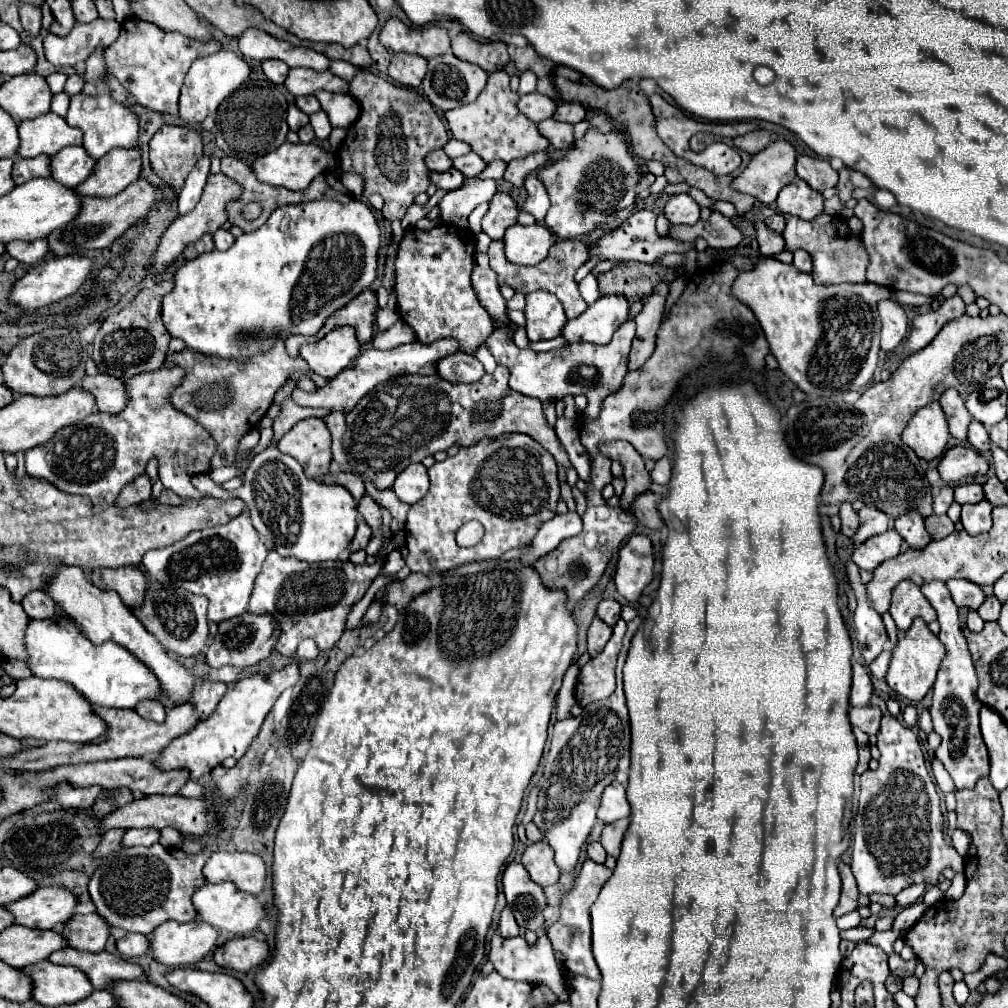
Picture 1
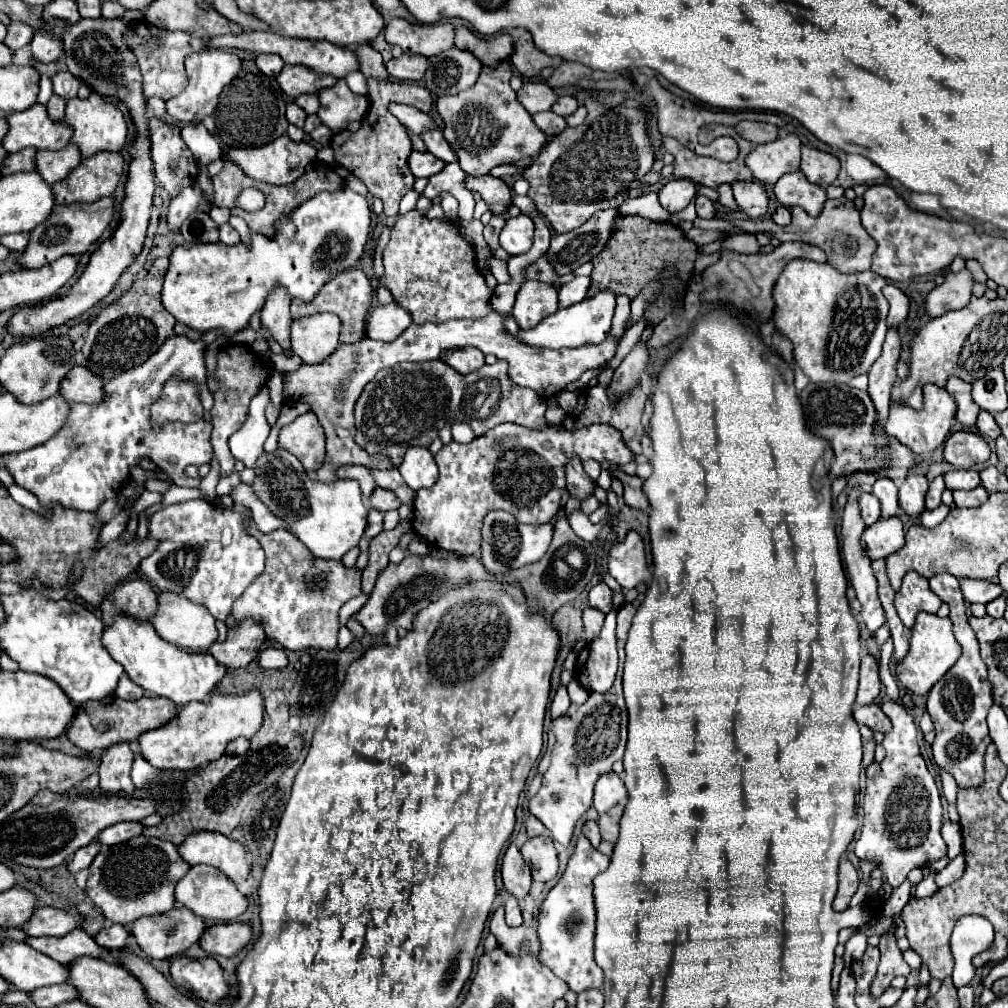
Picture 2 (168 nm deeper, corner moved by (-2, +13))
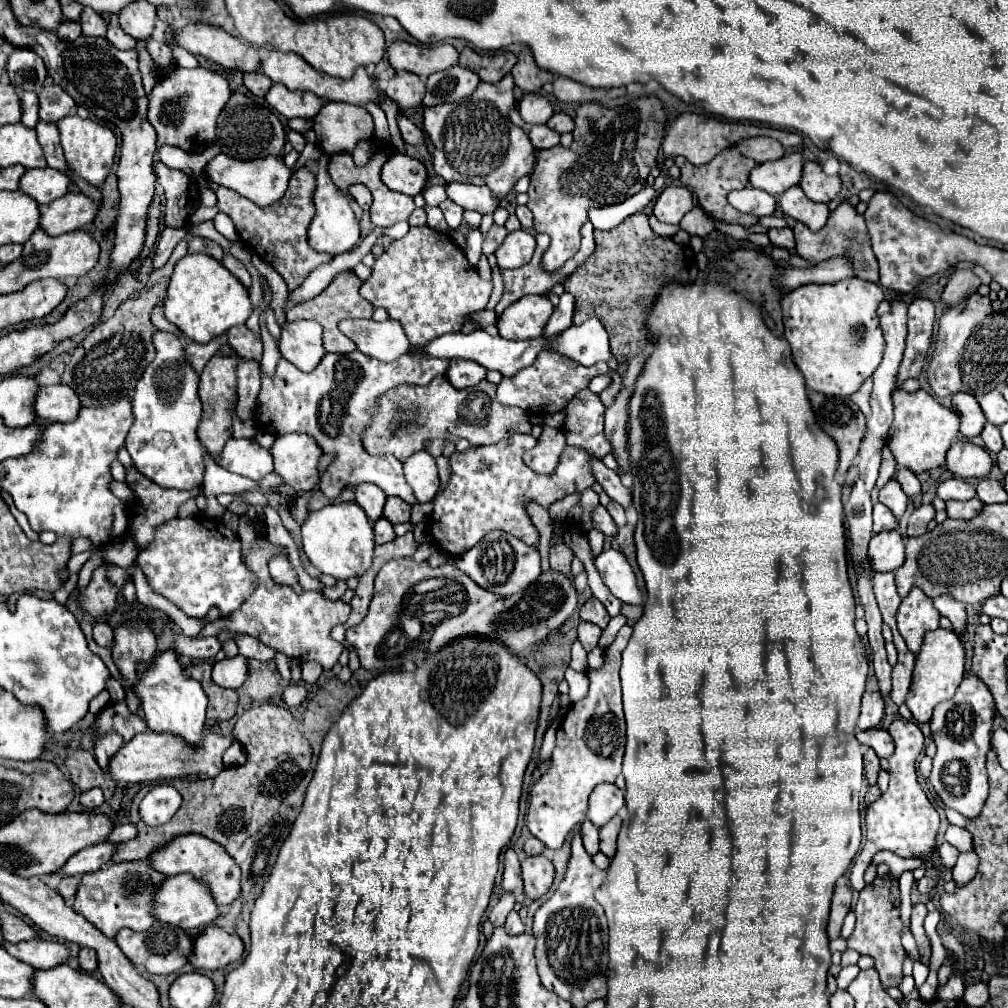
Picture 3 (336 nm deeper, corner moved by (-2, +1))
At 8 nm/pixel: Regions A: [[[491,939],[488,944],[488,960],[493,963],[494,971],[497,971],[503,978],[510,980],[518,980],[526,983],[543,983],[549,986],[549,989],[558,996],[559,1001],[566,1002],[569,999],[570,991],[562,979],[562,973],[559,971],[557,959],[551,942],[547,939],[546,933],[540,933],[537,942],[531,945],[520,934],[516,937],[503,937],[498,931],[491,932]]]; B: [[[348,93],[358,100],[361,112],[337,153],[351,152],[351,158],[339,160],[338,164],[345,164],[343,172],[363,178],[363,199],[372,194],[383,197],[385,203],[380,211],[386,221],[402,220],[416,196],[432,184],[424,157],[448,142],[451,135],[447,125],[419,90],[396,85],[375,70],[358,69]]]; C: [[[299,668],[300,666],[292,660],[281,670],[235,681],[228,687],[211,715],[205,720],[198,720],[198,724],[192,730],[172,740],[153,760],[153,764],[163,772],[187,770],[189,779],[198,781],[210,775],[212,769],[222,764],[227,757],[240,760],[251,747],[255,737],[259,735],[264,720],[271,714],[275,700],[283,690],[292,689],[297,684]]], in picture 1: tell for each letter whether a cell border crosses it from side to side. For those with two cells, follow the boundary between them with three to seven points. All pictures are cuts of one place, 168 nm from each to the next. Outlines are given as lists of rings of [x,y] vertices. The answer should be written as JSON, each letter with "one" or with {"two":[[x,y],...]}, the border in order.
{"A":"one","B":"one","C":"one"}

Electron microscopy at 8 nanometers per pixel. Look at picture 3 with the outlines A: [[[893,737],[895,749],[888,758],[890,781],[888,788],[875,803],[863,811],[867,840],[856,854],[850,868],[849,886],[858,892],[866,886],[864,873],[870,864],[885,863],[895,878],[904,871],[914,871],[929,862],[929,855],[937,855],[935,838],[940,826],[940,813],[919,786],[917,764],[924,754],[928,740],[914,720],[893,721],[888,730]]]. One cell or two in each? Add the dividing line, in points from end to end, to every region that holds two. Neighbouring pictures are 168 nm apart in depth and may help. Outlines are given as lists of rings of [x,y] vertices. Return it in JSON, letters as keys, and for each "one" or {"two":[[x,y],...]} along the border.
{"A":{"two":[[925,862],[922,858],[903,857],[892,850],[882,849],[872,857],[872,863]]}}

